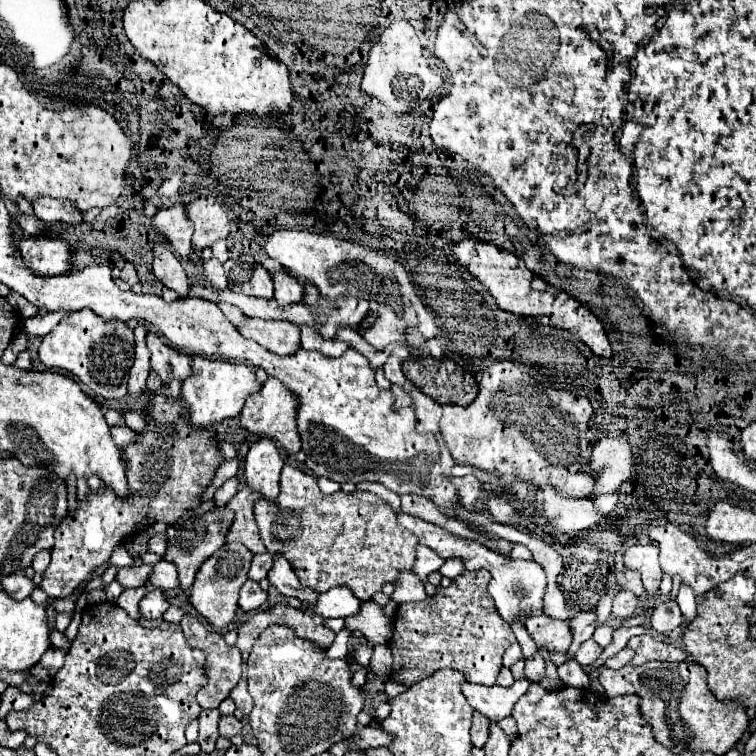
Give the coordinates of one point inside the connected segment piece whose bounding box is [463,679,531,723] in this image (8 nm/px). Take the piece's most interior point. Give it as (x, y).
(495, 702)

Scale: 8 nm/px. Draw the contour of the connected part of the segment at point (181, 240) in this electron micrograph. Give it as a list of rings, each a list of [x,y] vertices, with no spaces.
[[[173,205],[169,209],[159,209],[151,223],[153,231],[167,237],[167,241],[175,247],[175,253],[179,257],[187,257],[191,253],[191,235],[193,227],[189,225],[185,217],[183,205]]]

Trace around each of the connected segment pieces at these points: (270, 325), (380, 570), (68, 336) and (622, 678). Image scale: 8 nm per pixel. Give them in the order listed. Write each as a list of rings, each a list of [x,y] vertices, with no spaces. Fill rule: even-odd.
[[[245,319],[239,333],[277,355],[293,355],[301,349],[301,329],[289,321]]]
[[[285,465],[281,471],[281,491],[277,499],[259,499],[255,503],[255,519],[267,551],[283,555],[291,563],[301,585],[317,593],[345,585],[359,601],[369,601],[383,589],[385,583],[397,583],[399,575],[403,571],[411,571],[415,565],[417,537],[397,525],[397,515],[385,501],[365,491],[355,491],[349,495],[339,491],[333,495],[323,495],[315,477],[289,465]]]
[[[89,309],[69,313],[53,331],[49,331],[39,345],[39,361],[47,369],[65,369],[73,373],[87,389],[87,393],[103,399],[121,399],[127,395],[127,375],[133,365],[133,331],[127,323],[107,323]]]
[[[649,661],[649,663],[637,665],[637,667],[625,665],[617,671],[603,669],[599,675],[599,683],[603,685],[607,697],[617,697],[617,695],[627,695],[627,693],[639,695],[641,697],[641,715],[653,727],[653,735],[657,737],[657,741],[661,741],[661,745],[669,747],[673,753],[683,753],[685,749],[689,749],[693,753],[695,751],[713,751],[715,755],[723,755],[741,739],[741,735],[745,733],[745,729],[749,725],[745,707],[737,701],[717,701],[707,687],[707,669],[693,661],[683,661],[683,663]]]

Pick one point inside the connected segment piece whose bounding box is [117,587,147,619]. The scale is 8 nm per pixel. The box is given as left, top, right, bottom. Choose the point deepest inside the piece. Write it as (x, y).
(129, 599)

